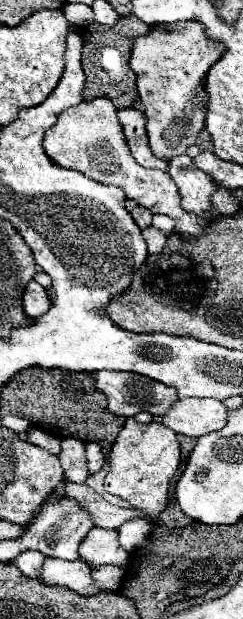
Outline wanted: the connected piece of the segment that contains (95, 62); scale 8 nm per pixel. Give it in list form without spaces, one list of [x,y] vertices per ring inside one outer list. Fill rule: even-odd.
[[[124,16],[114,26],[102,26],[100,22],[92,22],[80,28],[80,36],[84,40],[82,48],[82,68],[86,74],[84,98],[110,98],[116,108],[130,108],[138,100],[136,76],[128,64],[132,40],[138,34],[146,34],[150,30],[148,24],[138,20],[136,16]]]

